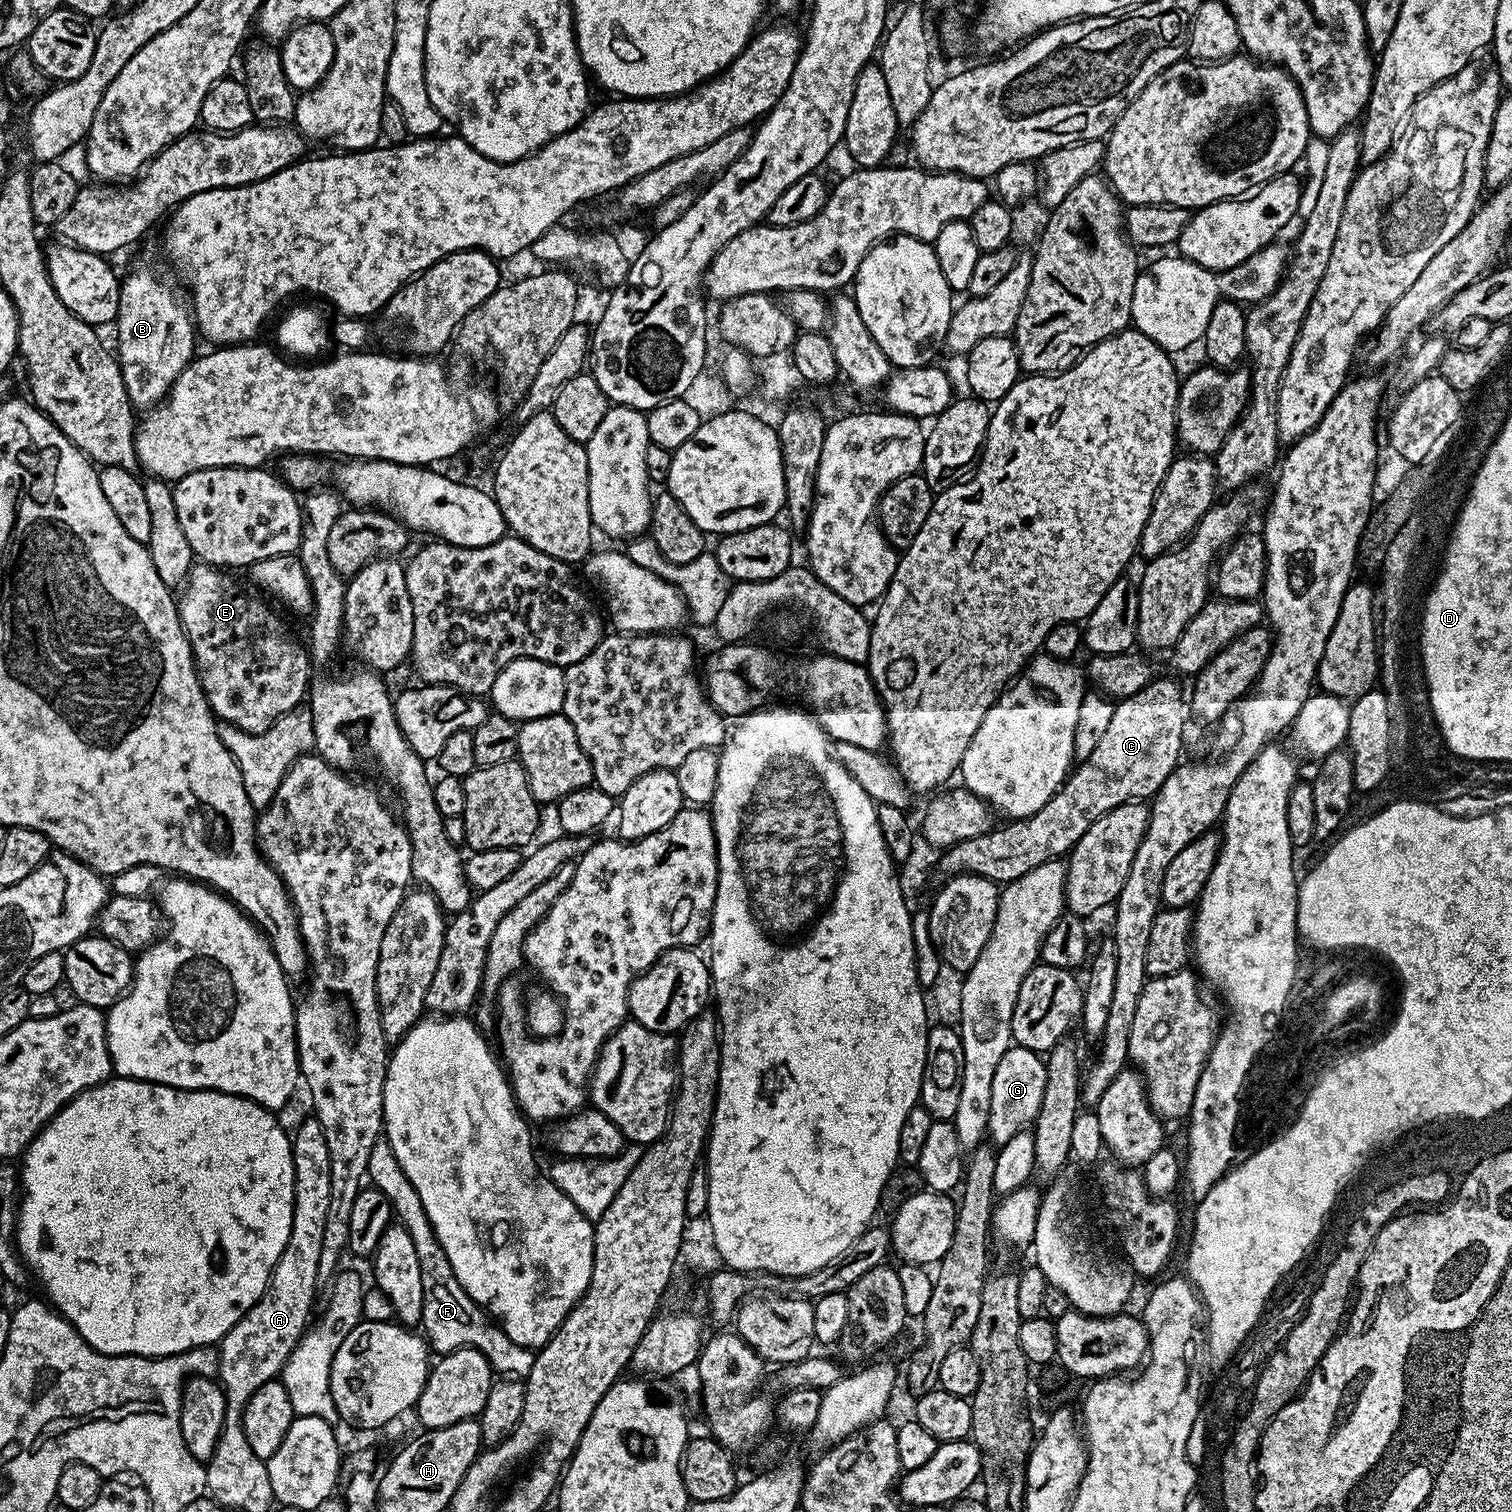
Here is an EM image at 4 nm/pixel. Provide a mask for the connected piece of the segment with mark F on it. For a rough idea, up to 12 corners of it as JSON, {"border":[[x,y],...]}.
{"border":[[386,1138],[366,1176],[414,1241],[429,1347],[476,1348],[526,1378],[518,1346],[466,1294]]}

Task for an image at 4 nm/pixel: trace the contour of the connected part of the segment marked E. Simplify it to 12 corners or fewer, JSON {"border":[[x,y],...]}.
{"border":[[227,571],[176,600],[212,715],[258,735],[301,707],[310,652]]}

